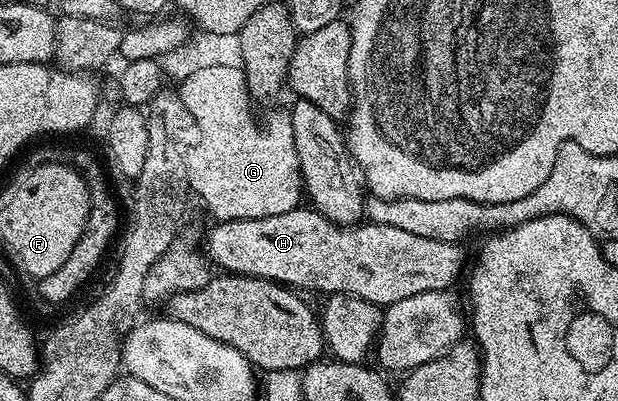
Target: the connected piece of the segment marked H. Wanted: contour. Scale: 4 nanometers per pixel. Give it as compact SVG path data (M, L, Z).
M300 205L293 211L280 213L278 216L218 222L214 227L209 235L207 255L213 263L215 261L221 266L218 268L222 272L271 279L274 283L284 283L290 289L306 287L309 291L354 295L378 305L390 305L431 290L448 291L454 286L452 283L460 277L461 270L462 275L466 270L465 251L461 243L415 237L415 233L395 229L395 225L379 225L368 221L356 225L338 225L309 205Z

